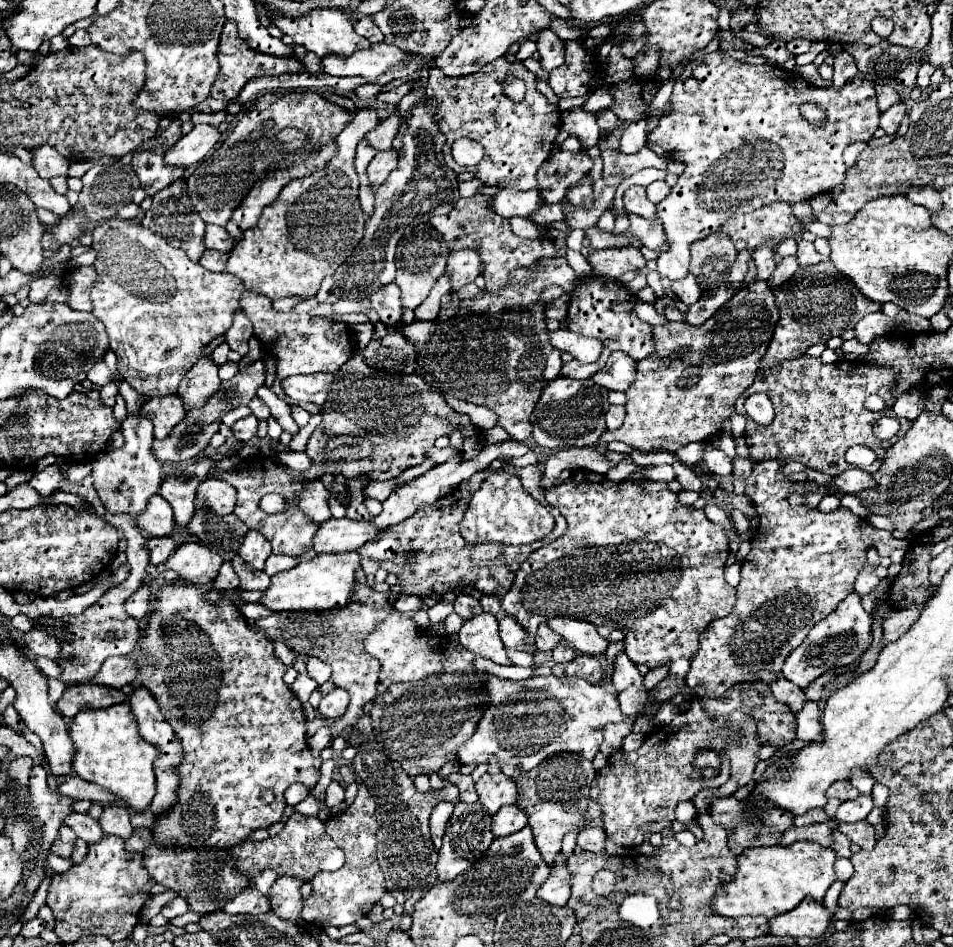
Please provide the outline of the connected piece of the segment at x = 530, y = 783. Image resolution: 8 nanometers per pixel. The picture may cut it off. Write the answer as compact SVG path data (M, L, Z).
M563 753L551 755L551 759L539 763L539 767L529 771L529 775L517 779L517 807L527 813L535 845L547 865L553 865L555 855L561 851L561 839L565 837L565 833L585 829L589 787L593 783L593 777L595 769L591 761L579 759L579 755Z

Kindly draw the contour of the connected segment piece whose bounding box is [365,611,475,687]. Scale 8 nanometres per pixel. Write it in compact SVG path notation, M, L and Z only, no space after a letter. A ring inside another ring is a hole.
M393 611L367 639L365 649L381 661L379 681L389 687L391 683L405 683L405 681L419 681L433 673L475 673L473 667L473 653L467 651L463 645L439 637L427 635L427 631L415 631L415 623L411 617Z

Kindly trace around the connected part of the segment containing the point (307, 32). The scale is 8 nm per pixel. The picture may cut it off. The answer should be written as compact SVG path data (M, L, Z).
M319 7L315 11L309 11L307 15L299 15L299 19L287 19L279 15L279 19L271 19L271 21L273 25L281 29L281 33L289 35L295 43L303 45L307 51L313 51L319 57L329 55L329 53L351 55L363 47L369 47L369 41L355 33L353 23L347 19L347 15L343 11L331 11L329 7Z

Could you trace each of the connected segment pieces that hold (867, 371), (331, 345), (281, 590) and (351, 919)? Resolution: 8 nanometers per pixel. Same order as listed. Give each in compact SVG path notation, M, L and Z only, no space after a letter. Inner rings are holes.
M805 355L777 363L769 369L759 369L753 385L743 391L743 395L735 403L737 413L747 417L745 439L751 451L751 461L799 461L815 471L839 475L841 471L851 467L845 461L847 449L855 443L861 443L875 449L877 461L871 465L871 473L877 471L891 441L879 441L871 431L871 423L883 416L897 418L901 423L901 431L895 435L895 439L901 439L903 431L909 431L911 427L906 418L897 417L893 412L893 377L895 373L889 367L875 367L859 361L839 361L825 365L821 363L821 359L809 359ZM753 393L765 393L773 401L773 423L759 425L745 413L743 403Z
M245 291L241 297L241 307L245 315L251 319L255 335L265 345L267 353L275 357L277 363L277 381L271 389L279 387L279 381L297 375L297 373L335 373L351 355L353 355L353 343L351 343L351 329L345 323L333 323L325 317L311 317L309 313L279 313L273 309L271 299L259 293Z
M323 553L309 561L301 561L289 571L281 571L271 577L269 589L261 595L259 603L271 611L323 611L341 609L347 605L355 585L355 571L361 569L359 553Z
M361 783L359 793L355 801L339 815L329 817L325 821L327 835L345 851L345 865L339 871L325 871L317 873L311 879L313 891L309 899L305 899L301 919L315 925L315 927L329 927L329 925L349 925L365 917L375 903L383 897L387 891L385 877L381 873L381 867L377 863L377 841L375 841L375 831L379 827L375 819L375 801L367 787Z

